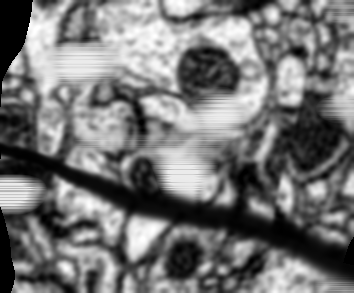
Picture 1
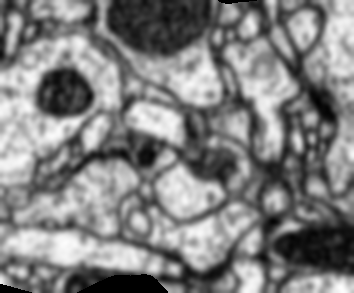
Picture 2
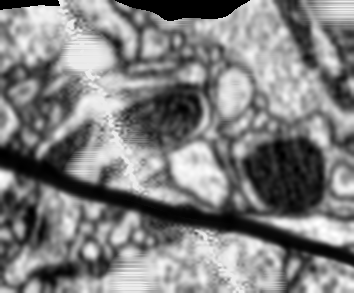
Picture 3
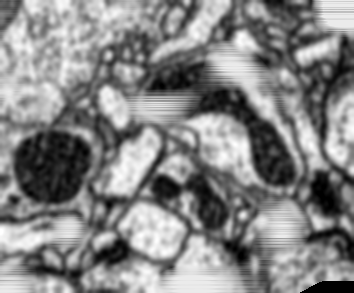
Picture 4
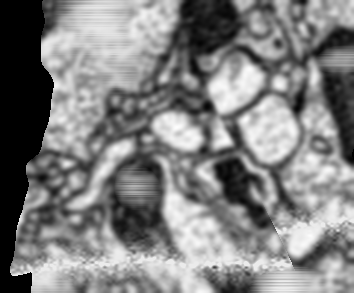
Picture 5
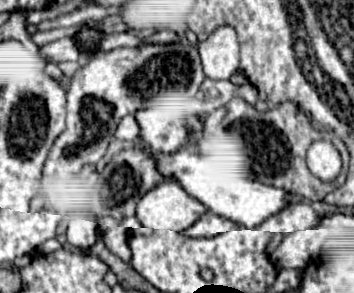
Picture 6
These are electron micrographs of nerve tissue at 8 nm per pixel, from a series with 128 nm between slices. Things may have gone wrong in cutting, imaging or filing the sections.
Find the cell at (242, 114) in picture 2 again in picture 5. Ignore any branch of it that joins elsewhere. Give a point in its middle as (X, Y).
(206, 21)

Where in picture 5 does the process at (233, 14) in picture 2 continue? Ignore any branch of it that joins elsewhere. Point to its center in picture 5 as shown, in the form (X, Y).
(75, 180)

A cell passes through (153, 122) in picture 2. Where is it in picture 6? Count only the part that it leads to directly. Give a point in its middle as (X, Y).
(249, 202)

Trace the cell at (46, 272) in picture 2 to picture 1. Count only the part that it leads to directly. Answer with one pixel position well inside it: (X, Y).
(25, 95)

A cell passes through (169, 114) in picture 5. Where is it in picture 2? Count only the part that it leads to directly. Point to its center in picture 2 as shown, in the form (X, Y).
(303, 27)

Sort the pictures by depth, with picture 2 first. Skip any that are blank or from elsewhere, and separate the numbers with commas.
2, 1, 6, 3, 4, 5

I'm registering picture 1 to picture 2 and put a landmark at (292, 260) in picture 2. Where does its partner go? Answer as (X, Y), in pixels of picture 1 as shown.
(88, 287)

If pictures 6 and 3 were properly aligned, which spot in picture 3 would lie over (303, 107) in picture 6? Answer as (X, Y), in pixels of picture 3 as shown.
(320, 126)

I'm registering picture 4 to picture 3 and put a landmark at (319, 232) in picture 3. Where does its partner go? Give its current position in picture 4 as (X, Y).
(39, 230)

